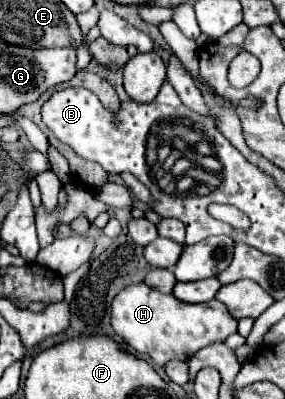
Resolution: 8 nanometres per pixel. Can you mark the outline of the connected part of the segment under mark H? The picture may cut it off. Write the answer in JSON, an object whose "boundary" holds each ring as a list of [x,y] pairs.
{"boundary":[[[138,283],[134,287],[124,287],[118,293],[118,299],[112,303],[112,329],[130,345],[138,351],[138,355],[152,359],[158,365],[166,365],[172,359],[188,361],[198,349],[208,347],[212,343],[222,343],[228,335],[236,333],[236,323],[234,317],[228,313],[228,307],[216,299],[208,303],[198,303],[198,305],[186,305],[178,301],[174,295],[164,295],[158,293],[156,289],[148,287],[146,283]]]}

